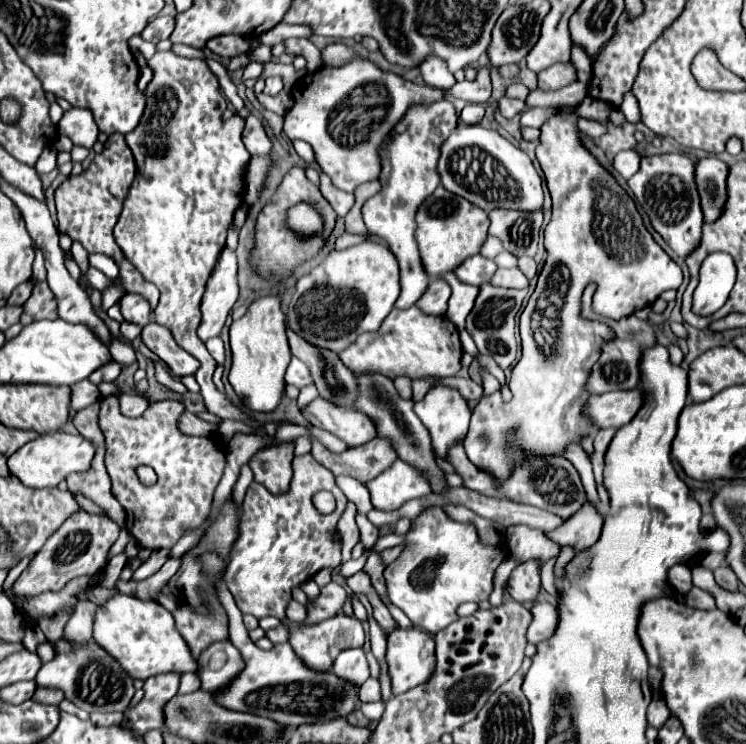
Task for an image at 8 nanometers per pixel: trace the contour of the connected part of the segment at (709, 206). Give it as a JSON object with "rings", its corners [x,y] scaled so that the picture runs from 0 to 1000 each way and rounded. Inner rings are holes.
{"rings":[[[958,210],[940,212],[932,223],[932,247],[945,298],[958,298],[969,288],[969,274],[975,269],[975,231],[977,223]]]}

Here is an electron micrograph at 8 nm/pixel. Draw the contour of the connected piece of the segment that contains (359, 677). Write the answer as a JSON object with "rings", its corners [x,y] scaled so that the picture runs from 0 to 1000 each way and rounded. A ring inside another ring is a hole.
{"rings":[[[471,871],[457,876],[446,892],[446,903],[457,914],[471,914],[471,919],[481,919],[484,925],[487,917],[495,911],[495,892],[489,887],[487,871]]]}

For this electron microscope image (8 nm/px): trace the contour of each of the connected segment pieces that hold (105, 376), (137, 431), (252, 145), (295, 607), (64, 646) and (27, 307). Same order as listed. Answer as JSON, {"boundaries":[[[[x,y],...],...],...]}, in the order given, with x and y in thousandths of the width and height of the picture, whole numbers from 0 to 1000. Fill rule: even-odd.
{"boundaries":[[[[149,484],[149,489],[138,489],[138,495],[130,495],[130,497],[119,505],[119,511],[122,511],[125,516],[151,513],[151,511],[160,505],[160,500],[162,500],[162,492]]],[[[135,535],[135,554],[133,554],[133,573],[141,583],[143,594],[143,610],[141,610],[141,626],[143,637],[151,651],[151,667],[160,672],[160,677],[168,683],[170,702],[176,696],[176,704],[170,704],[173,718],[184,726],[189,737],[197,739],[216,739],[231,737],[235,728],[245,720],[245,712],[267,707],[267,691],[275,691],[275,685],[283,683],[288,653],[294,651],[299,632],[304,626],[304,602],[296,597],[291,586],[245,586],[237,575],[237,562],[245,554],[243,540],[237,538],[218,538],[205,540],[186,562],[170,562],[160,554],[160,535]],[[197,624],[210,632],[210,651],[208,653],[192,653],[184,642],[181,629]]],[[[334,156],[326,175],[326,194],[336,207],[361,207],[366,202],[363,185],[358,183],[350,164],[345,164],[345,156]]],[[[390,809],[387,812],[387,817],[385,817],[385,825],[387,825],[387,831],[390,833],[398,833],[398,836],[406,836],[409,831],[412,831],[412,817],[406,815],[406,812],[401,812],[401,809]]],[[[79,860],[76,882],[66,892],[55,895],[47,914],[55,922],[84,927],[87,938],[114,957],[165,957],[173,952],[178,938],[176,911],[165,901],[160,903],[160,892],[125,860],[111,871],[98,871],[87,860]]],[[[63,379],[47,382],[42,401],[31,409],[31,425],[28,425],[28,435],[42,435],[44,430],[74,430],[76,427],[76,403],[74,395],[66,390]]]]}

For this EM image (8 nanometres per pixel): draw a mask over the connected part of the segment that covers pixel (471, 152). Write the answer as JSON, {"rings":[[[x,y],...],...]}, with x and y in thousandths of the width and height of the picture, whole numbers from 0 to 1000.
{"rings":[[[639,167],[613,172],[594,191],[586,234],[602,258],[610,258],[650,285],[661,280],[728,282],[728,247],[712,212],[664,175],[650,175]]]}

